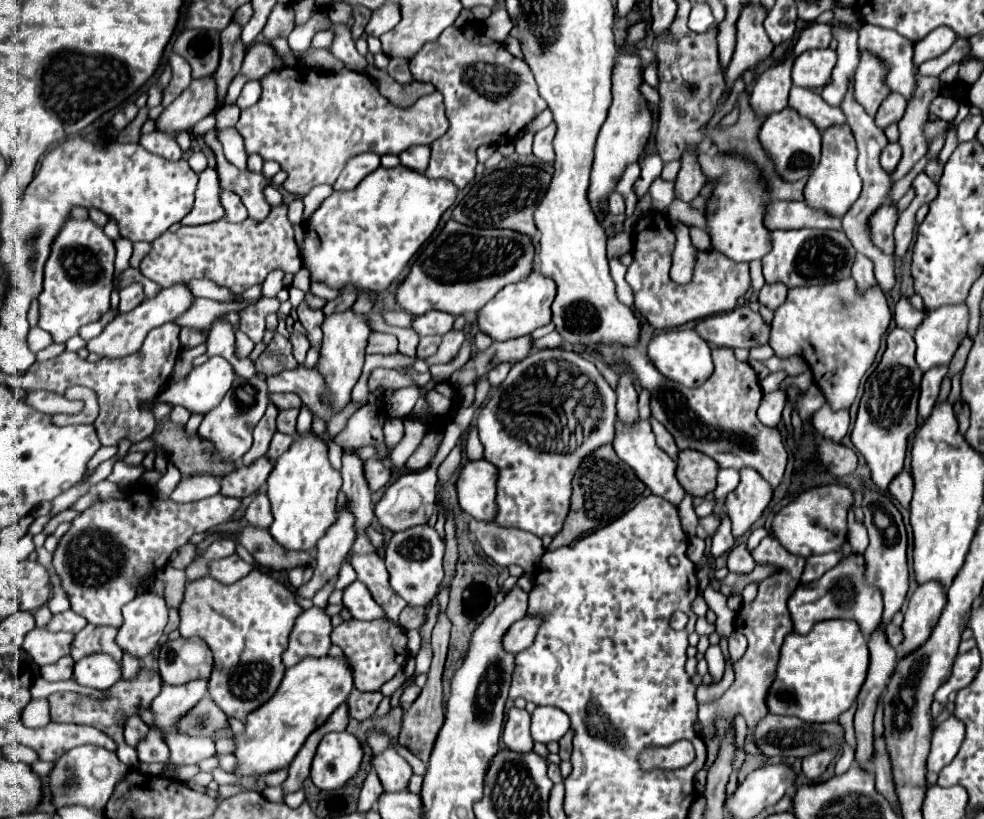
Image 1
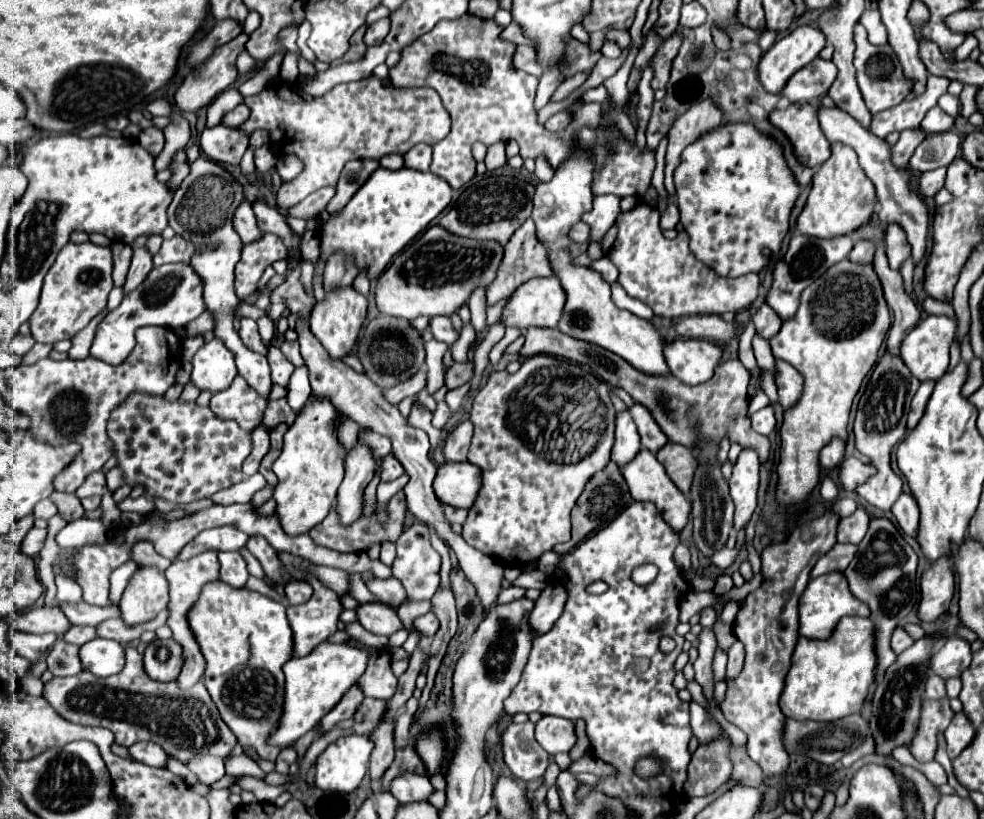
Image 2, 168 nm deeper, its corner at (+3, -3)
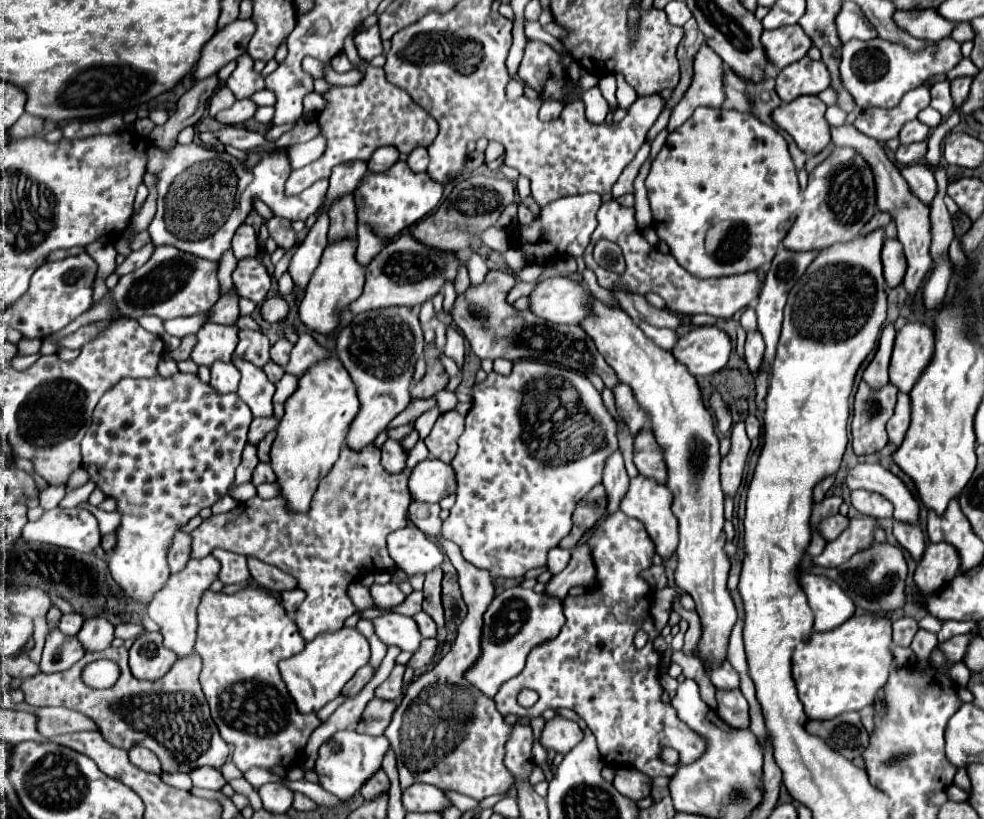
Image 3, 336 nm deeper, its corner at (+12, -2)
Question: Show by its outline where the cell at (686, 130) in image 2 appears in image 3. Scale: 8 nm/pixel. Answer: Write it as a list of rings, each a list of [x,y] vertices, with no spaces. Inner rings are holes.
[[[706,44],[700,48],[700,52],[696,54],[696,62],[694,62],[694,80],[692,86],[686,90],[684,98],[676,104],[676,108],[672,110],[670,122],[668,122],[668,132],[674,132],[680,124],[684,124],[692,112],[698,106],[706,106],[706,108],[720,108],[724,102],[724,62],[722,58],[718,58],[714,54],[714,50],[710,50]]]

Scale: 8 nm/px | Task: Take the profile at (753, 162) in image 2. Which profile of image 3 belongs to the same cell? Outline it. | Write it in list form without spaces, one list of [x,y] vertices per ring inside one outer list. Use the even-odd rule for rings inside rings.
[[[698,108],[668,136],[664,148],[652,162],[646,188],[656,234],[670,246],[670,252],[680,266],[698,278],[720,278],[766,268],[776,254],[778,242],[796,220],[802,202],[796,168],[782,134],[772,126],[762,124],[750,112],[720,108]],[[716,224],[720,224],[720,244],[716,252],[708,252],[704,238]]]

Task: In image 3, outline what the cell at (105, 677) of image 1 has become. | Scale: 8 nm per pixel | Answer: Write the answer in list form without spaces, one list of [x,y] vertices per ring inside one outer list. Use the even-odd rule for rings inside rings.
[[[86,618],[82,630],[78,632],[78,640],[86,652],[104,652],[112,646],[114,626],[104,618]]]

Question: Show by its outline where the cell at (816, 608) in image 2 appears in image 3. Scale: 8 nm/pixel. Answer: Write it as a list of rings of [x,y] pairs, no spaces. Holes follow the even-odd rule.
[[[804,574],[800,578],[800,588],[814,612],[816,632],[830,632],[854,616],[854,602],[830,578],[822,574]]]

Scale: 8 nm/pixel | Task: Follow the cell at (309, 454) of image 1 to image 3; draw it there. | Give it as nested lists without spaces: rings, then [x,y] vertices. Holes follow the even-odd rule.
[[[338,358],[318,362],[300,376],[296,392],[284,404],[286,412],[276,428],[278,436],[270,450],[270,464],[280,486],[280,496],[286,498],[286,508],[292,514],[306,514],[320,480],[332,470],[344,446],[348,426],[360,402],[350,374]]]

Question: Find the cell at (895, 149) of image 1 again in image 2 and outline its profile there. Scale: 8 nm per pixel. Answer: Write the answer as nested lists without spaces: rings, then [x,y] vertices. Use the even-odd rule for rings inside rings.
[[[923,129],[903,131],[901,137],[899,137],[899,141],[893,145],[893,163],[897,167],[907,167],[913,151],[921,143],[921,139],[925,139],[925,131]]]

